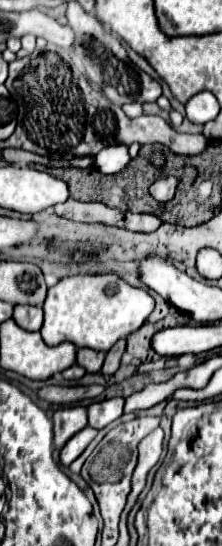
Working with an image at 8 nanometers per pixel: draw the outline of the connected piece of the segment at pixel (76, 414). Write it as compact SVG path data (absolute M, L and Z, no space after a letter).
M80 405L58 409L52 415L52 423L54 423L54 447L62 449L72 435L76 435L80 429L88 425L86 409Z

